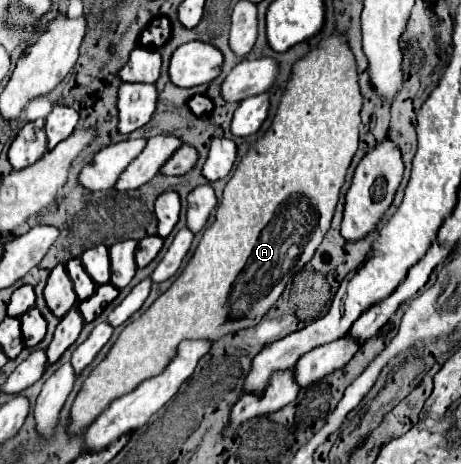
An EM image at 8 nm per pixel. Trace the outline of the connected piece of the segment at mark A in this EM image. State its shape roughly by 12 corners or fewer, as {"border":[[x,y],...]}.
{"border":[[354,55],[292,67],[184,271],[84,379],[72,437],[182,341],[258,325],[330,229]]}

